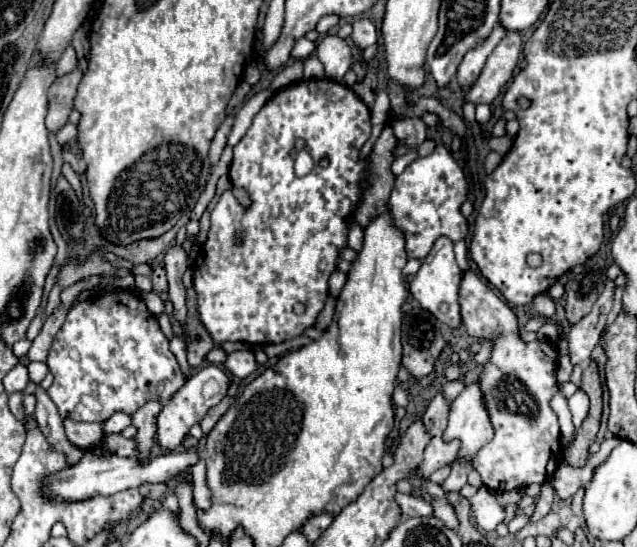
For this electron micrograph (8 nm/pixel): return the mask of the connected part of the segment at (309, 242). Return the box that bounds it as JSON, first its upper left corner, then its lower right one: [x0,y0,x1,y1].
[194,79,370,345]

